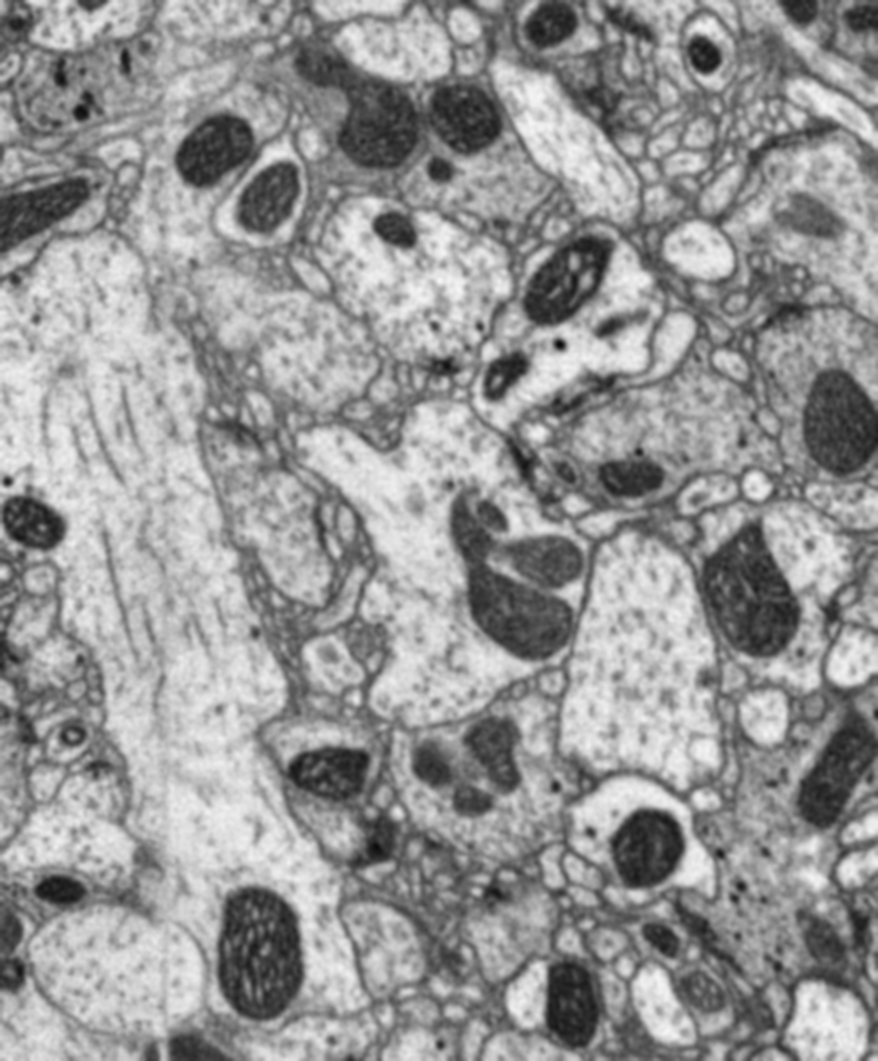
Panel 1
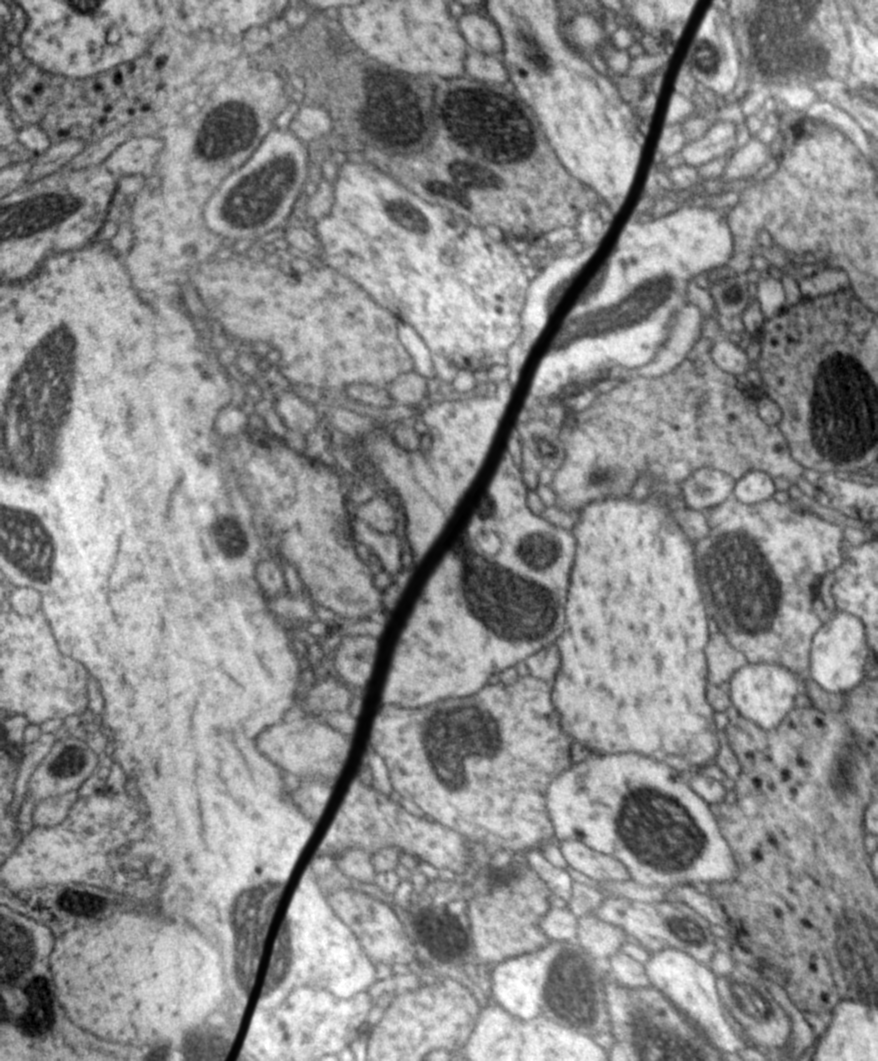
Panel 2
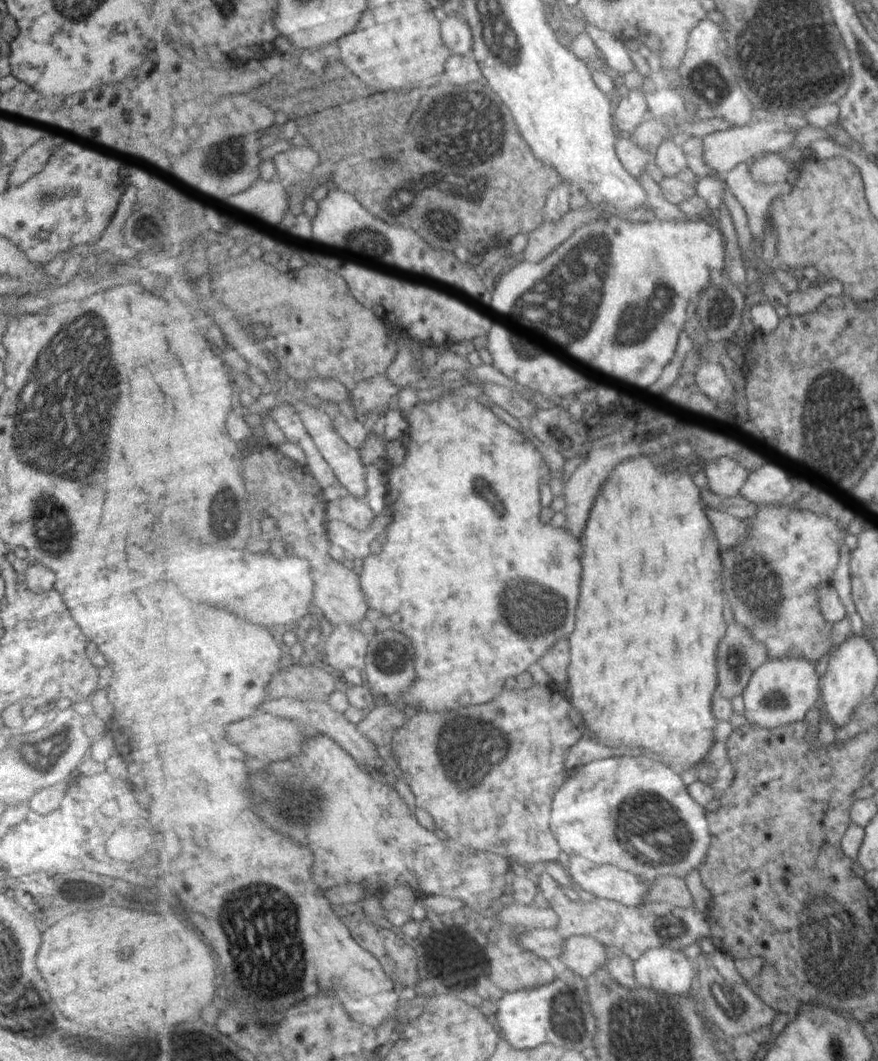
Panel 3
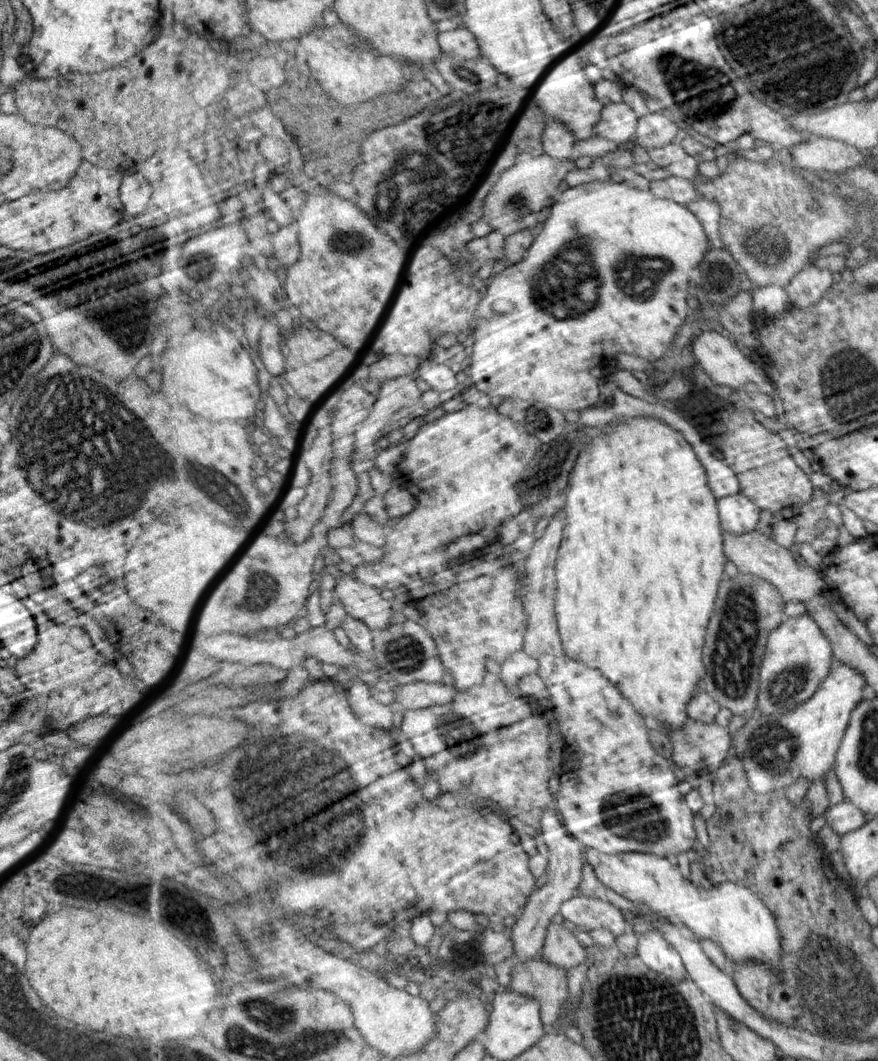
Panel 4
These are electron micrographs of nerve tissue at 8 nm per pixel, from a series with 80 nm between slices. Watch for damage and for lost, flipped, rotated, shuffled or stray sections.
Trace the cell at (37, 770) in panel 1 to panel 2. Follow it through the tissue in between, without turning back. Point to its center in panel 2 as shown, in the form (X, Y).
(49, 812)

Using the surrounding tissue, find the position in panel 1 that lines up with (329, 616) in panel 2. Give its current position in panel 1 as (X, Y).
(305, 616)

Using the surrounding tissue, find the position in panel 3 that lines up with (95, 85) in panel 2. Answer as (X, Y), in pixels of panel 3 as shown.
(84, 95)

